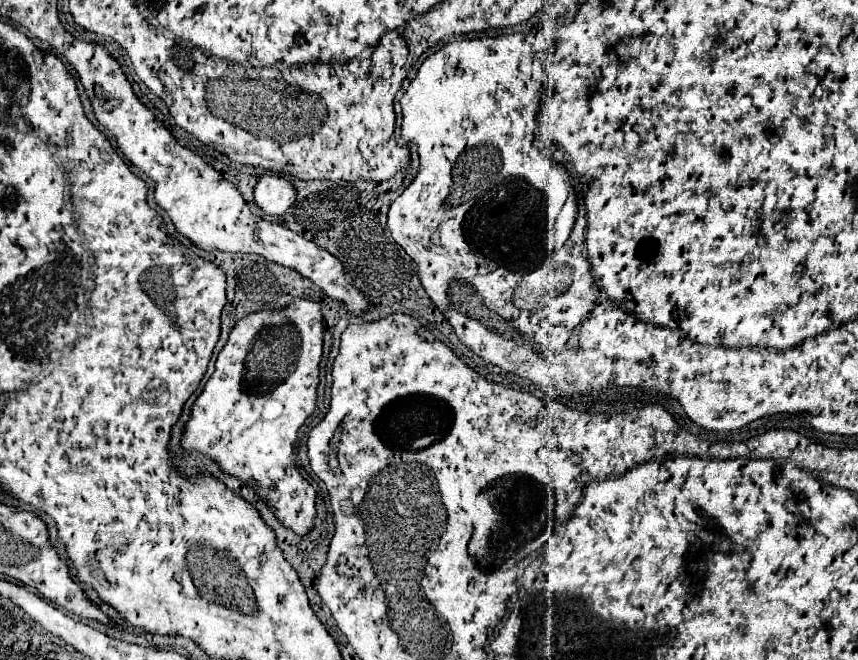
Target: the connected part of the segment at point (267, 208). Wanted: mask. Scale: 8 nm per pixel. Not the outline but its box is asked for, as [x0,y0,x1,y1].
[253,174,297,216]

